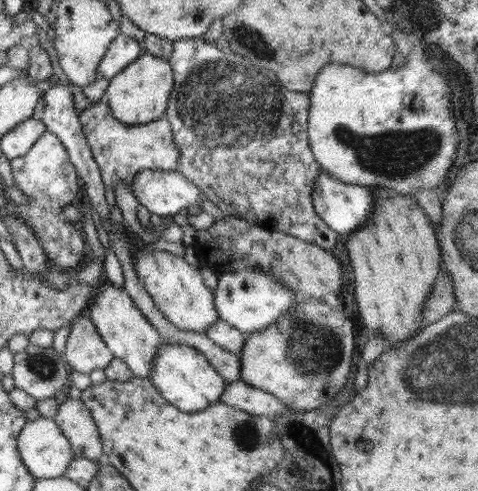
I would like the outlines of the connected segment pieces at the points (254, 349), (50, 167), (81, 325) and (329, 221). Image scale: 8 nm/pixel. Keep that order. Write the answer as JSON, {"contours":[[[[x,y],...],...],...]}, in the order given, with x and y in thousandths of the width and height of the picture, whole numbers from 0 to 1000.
{"contours":[[[[669,609],[626,615],[619,631],[594,644],[579,660],[552,674],[515,686],[502,717],[506,774],[531,790],[548,792],[577,807],[611,835],[657,837],[682,827],[690,811],[701,811],[736,762],[736,725],[741,725],[741,660],[692,621]]],[[[96,265],[50,318],[27,322],[21,338],[29,379],[50,397],[59,397],[59,415],[27,413],[21,426],[54,454],[71,483],[84,491],[107,538],[119,546],[159,550],[163,542],[188,532],[188,513],[176,503],[161,460],[130,440],[134,420],[151,413],[167,393],[159,340],[142,322],[142,308],[130,287],[111,269]]],[[[180,642],[159,646],[132,721],[146,754],[188,762],[201,752],[226,747],[238,727],[209,686],[195,652]]],[[[676,348],[657,371],[653,413],[669,444],[713,483],[724,483],[741,468],[753,468],[774,448],[774,440],[782,436],[782,420],[787,420],[787,397],[774,381],[724,375]]]]}

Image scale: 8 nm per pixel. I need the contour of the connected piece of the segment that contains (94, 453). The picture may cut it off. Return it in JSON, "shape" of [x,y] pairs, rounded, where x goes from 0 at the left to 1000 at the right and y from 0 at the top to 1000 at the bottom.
{"shape":[[[140,807],[132,811],[130,823],[121,827],[121,843],[111,853],[151,902],[159,931],[197,939],[215,935],[213,890],[205,882],[205,866],[197,862],[188,833],[169,815],[151,815]]]}

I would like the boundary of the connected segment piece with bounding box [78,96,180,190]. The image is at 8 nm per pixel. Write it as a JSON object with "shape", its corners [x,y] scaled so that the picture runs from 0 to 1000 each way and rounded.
{"shape":[[[213,198],[205,208],[174,224],[163,240],[172,251],[176,277],[211,350],[211,369],[222,383],[243,387],[243,375],[264,375],[276,385],[280,358],[297,346],[335,344],[368,348],[372,342],[372,299],[364,291],[360,255],[351,238],[339,236],[331,244],[305,253],[264,253],[238,240],[226,202]]]}

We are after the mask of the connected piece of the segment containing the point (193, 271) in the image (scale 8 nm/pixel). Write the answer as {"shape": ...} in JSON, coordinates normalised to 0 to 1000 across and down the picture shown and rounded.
{"shape":[[[303,503],[282,507],[289,509],[282,552],[289,568],[349,656],[377,674],[416,680],[429,680],[450,658],[458,656],[460,642],[448,621],[448,595],[427,578],[416,546],[404,546],[381,523],[351,511],[322,505],[310,509]]]}

